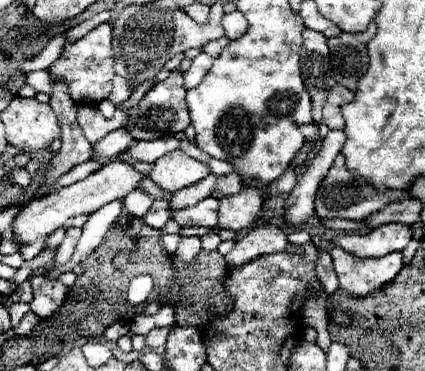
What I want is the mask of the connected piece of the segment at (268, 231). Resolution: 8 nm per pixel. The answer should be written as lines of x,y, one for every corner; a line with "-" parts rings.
270,224
256,226
236,242
234,250
226,256
226,268
228,270
238,268
244,262
254,260
256,256
270,254
270,252
282,252
286,248
288,248
288,238
284,230
270,226

